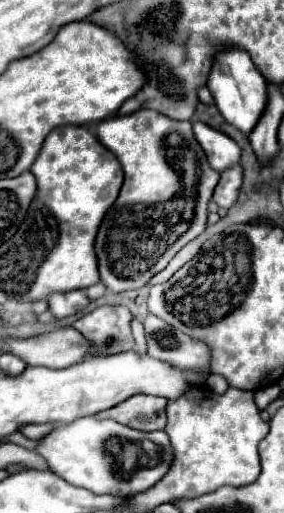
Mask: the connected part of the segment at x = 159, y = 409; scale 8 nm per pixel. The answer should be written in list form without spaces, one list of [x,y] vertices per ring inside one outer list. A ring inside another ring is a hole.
[[[132,395],[112,409],[100,411],[98,419],[114,419],[138,431],[156,431],[166,425],[166,399],[154,395]]]

